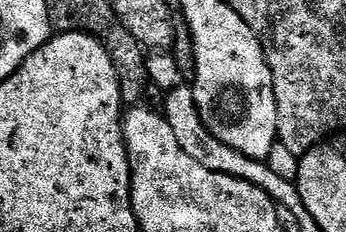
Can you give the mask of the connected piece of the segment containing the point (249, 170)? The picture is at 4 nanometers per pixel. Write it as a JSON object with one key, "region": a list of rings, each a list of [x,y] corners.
{"region":[[[180,84],[171,89],[164,95],[163,100],[165,100],[165,118],[171,130],[171,132],[169,131],[170,137],[187,157],[193,158],[195,164],[201,165],[208,172],[221,172],[232,179],[245,180],[263,192],[266,197],[270,199],[272,197],[279,202],[294,195],[294,183],[288,177],[287,179],[283,178],[263,163],[265,161],[241,155],[209,134],[207,127],[200,120],[192,88],[189,84]]]}

